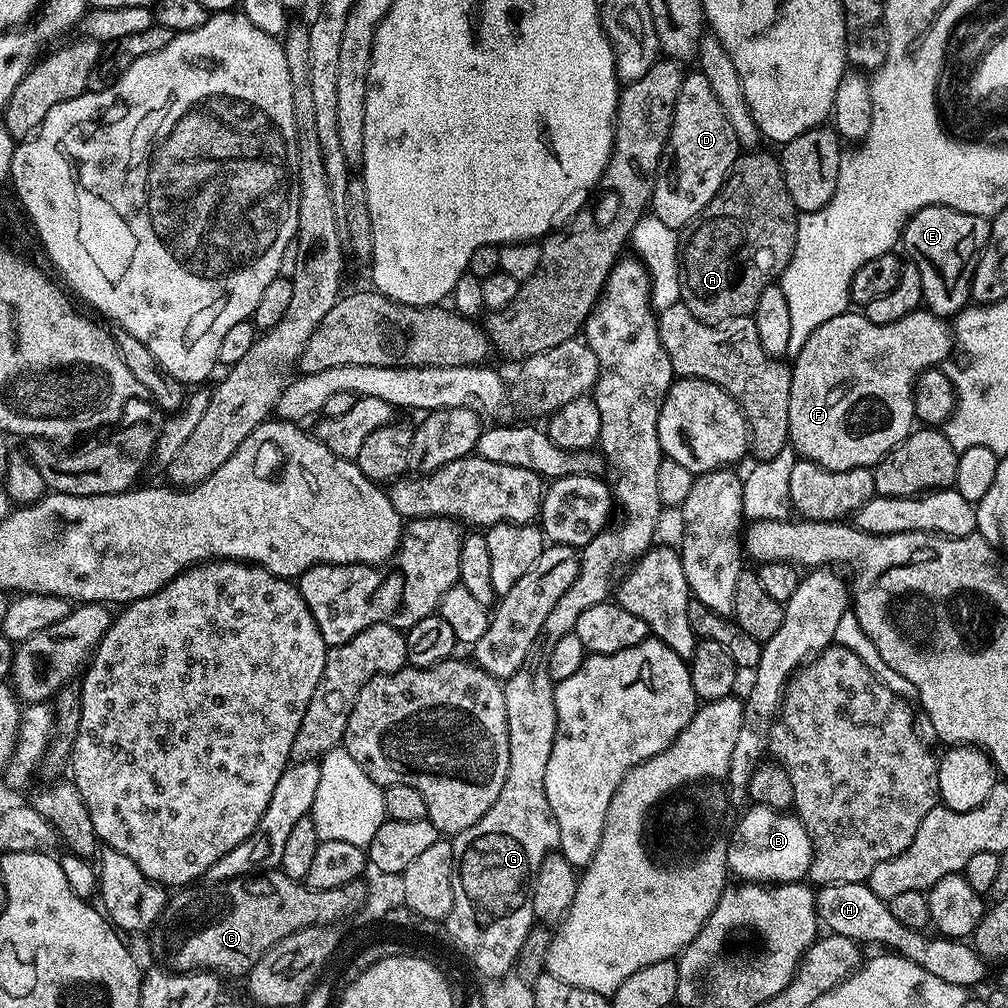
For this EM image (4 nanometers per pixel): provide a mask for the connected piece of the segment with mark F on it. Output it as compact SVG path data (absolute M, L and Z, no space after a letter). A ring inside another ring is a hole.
M849 310L822 322L806 338L806 346L791 361L790 434L788 443L797 457L814 462L826 470L872 468L894 446L898 446L917 423L913 388L916 377L927 368L940 366L952 355L954 332L949 321L927 310L917 310L898 318L898 322L870 322L863 311Z

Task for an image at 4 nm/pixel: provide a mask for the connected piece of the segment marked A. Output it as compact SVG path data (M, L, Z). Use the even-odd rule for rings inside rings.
M748 150L737 156L734 166L729 170L724 179L724 185L718 190L707 206L704 207L692 221L690 227L683 233L680 245L680 298L688 307L690 314L694 314L705 324L727 324L729 320L736 320L739 316L751 316L758 306L758 298L762 298L762 290L770 283L779 281L780 275L786 270L786 266L792 261L794 254L794 242L798 234L798 213L794 202L790 198L790 190L786 190L786 178L782 174L782 166L775 155L761 150Z

